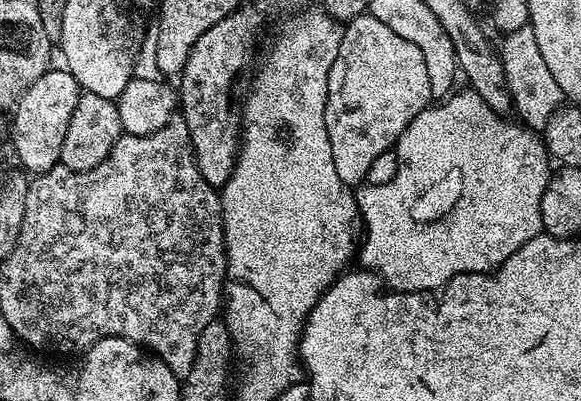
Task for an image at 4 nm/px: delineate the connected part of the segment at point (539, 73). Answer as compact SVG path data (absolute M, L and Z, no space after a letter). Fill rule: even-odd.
M528 24L518 29L517 32L506 35L503 44L499 46L500 58L505 68L506 84L510 90L512 109L518 118L528 129L541 132L547 126L548 120L553 112L559 109L564 101L563 90L558 87L557 80L553 77L553 72L546 67L545 60L542 59L541 48L537 45L537 38L533 33L533 28Z

